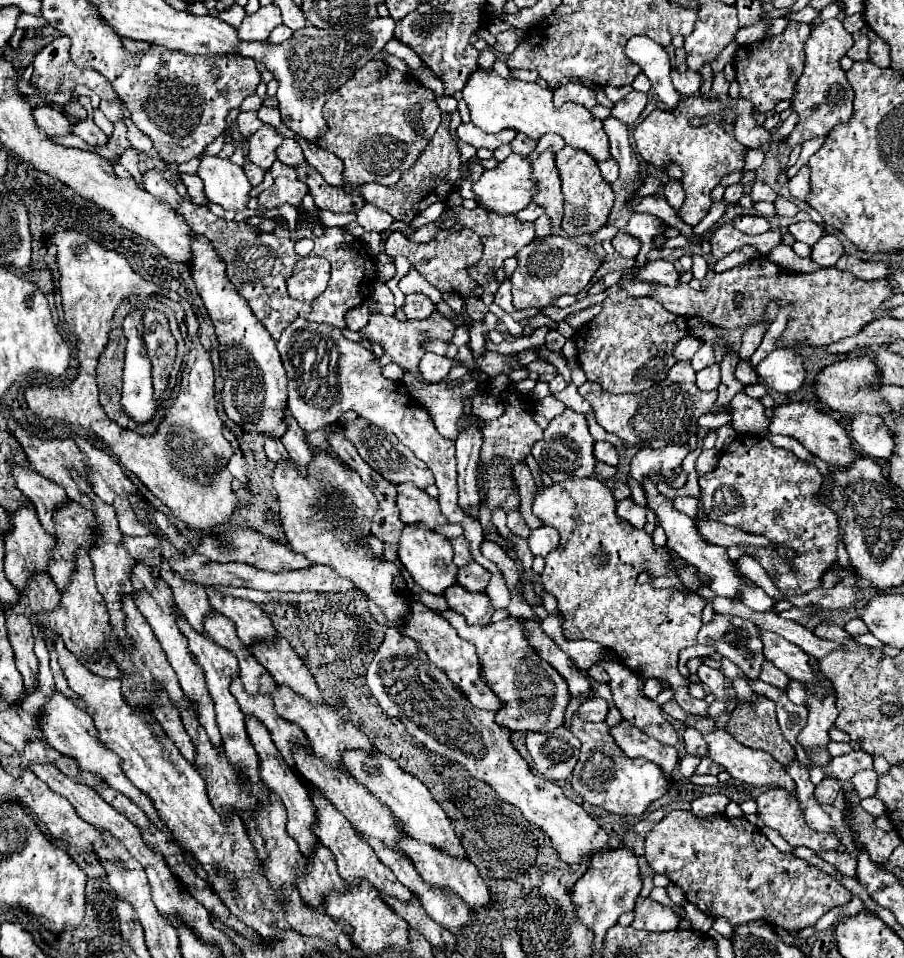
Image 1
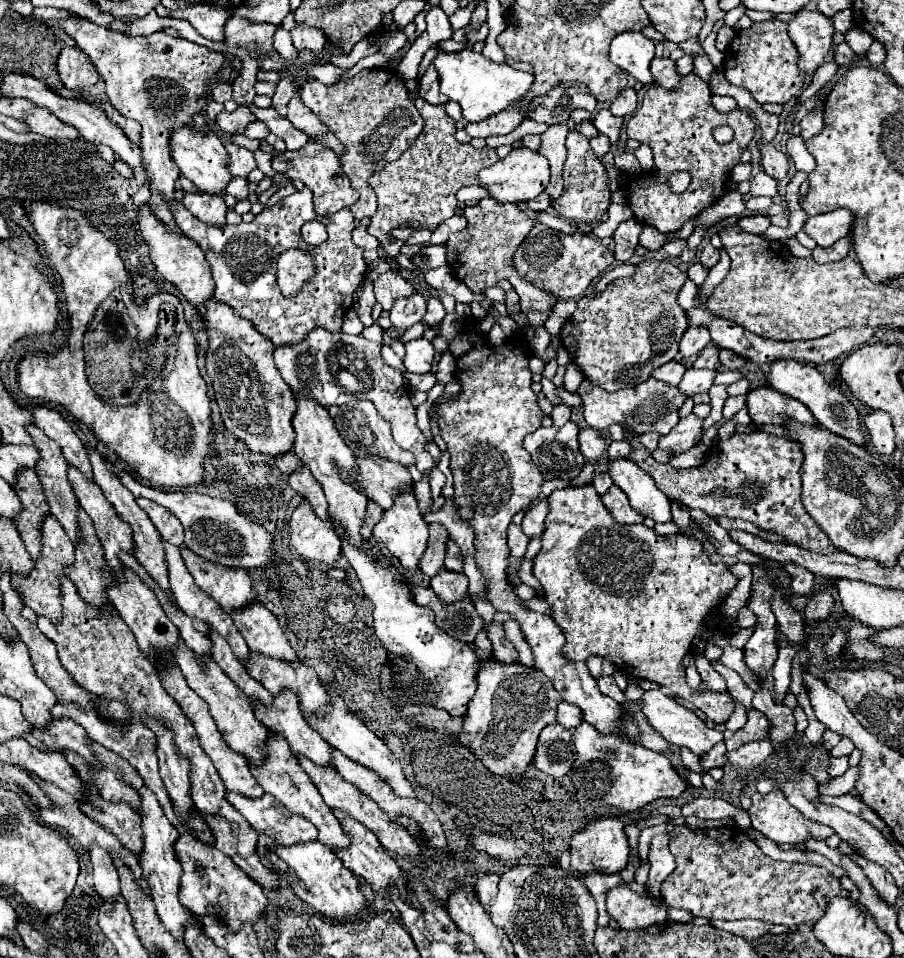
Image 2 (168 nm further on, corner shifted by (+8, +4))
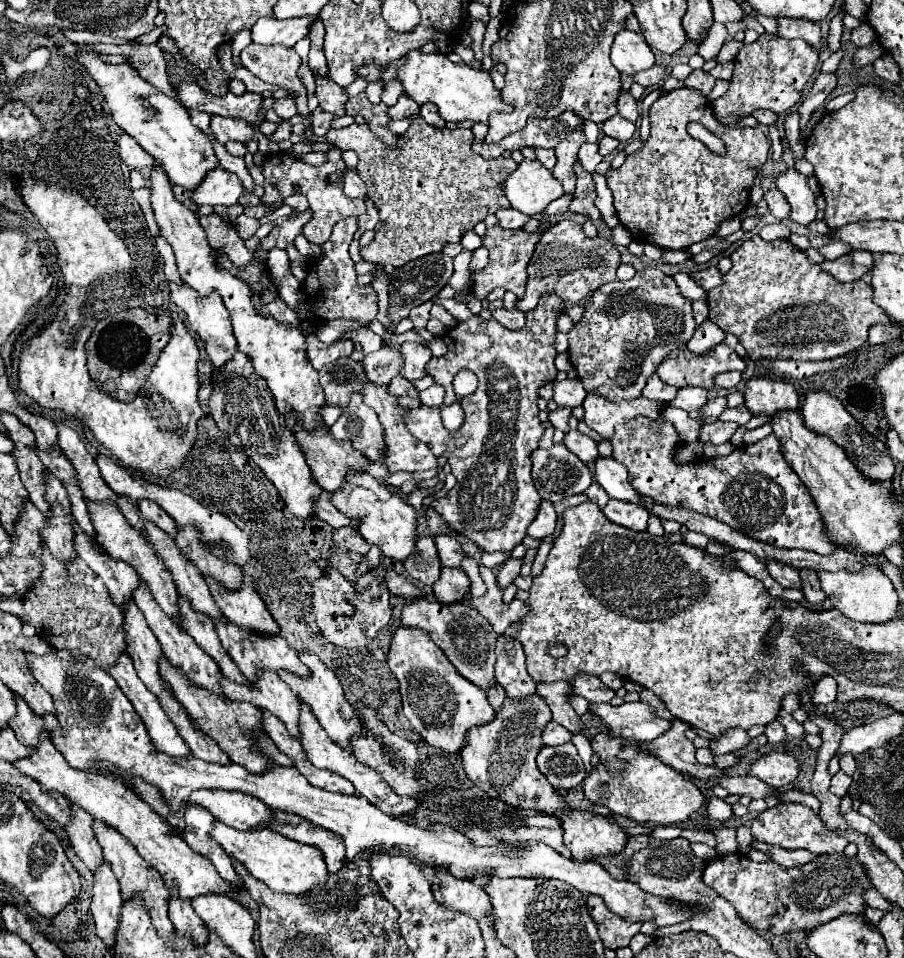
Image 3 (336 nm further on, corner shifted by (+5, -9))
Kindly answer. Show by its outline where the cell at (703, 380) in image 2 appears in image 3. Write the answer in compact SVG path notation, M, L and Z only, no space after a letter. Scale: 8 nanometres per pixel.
M683 387L677 391L675 399L669 401L673 407L685 409L685 411L697 411L707 403L707 391L701 387Z

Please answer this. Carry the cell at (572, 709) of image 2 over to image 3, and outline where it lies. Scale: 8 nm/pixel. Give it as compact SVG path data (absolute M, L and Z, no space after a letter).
M549 721L549 723L545 725L543 733L541 733L543 745L551 745L551 747L563 745L563 743L571 741L571 737L573 737L573 733L571 733L571 731L565 731L565 727L557 725L555 721Z

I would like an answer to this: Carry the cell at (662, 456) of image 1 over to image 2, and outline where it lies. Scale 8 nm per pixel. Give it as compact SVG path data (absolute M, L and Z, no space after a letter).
M694 414L680 418L676 428L670 434L660 438L658 450L670 452L670 456L678 456L678 454L690 450L694 446L694 442L702 436L700 426L702 426L702 418L696 418Z

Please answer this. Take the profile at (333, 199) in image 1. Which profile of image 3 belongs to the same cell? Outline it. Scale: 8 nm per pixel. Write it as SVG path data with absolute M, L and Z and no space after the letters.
M329 147L329 151L325 153L325 163L321 167L309 165L305 161L301 161L295 155L289 153L275 153L265 157L263 163L263 175L265 175L265 195L261 197L263 205L273 205L275 201L281 201L289 195L305 195L309 201L309 209L311 209L311 219L307 221L307 225L303 227L303 235L309 243L317 243L323 245L329 237L333 227L347 217L359 217L365 213L365 203L361 199L349 199L343 193L343 173L345 173L345 161L341 157L341 149L339 147Z

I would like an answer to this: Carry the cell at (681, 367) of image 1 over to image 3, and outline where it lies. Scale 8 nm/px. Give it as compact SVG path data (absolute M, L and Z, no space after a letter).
M653 373L653 375L647 379L647 385L645 385L645 389L643 389L643 395L645 395L647 399L653 399L653 401L671 401L671 399L675 397L675 393L677 393L677 389L671 387L671 385L665 385L665 383L657 377L657 373Z

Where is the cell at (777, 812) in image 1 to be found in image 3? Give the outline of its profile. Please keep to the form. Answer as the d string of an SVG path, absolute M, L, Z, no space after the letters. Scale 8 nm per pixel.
M779 803L777 807L759 813L753 819L751 829L753 829L755 839L765 841L769 845L783 845L785 849L807 849L811 853L835 853L835 851L841 853L847 845L845 837L839 837L825 827L819 813L799 803L789 803L789 805Z

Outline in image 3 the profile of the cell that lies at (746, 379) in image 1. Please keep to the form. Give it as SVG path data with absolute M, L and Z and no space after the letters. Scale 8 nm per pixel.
M725 343L715 345L707 353L695 355L687 347L681 347L659 363L657 375L661 381L673 387L703 387L707 381L713 381L715 375L727 371L745 371L745 361Z

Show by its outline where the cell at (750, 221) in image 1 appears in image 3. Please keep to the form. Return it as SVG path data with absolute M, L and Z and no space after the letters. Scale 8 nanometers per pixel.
M773 223L773 225L765 225L761 231L759 231L759 237L765 239L765 241L777 241L777 239L787 239L791 235L791 229L783 223Z

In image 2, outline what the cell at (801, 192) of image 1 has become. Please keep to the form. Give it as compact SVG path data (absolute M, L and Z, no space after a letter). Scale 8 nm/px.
M790 136L787 142L787 154L797 170L808 172L808 174L814 170L816 166L815 160L806 152L804 142L802 142L800 136Z

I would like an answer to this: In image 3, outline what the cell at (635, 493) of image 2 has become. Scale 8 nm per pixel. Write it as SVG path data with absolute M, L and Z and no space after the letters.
M613 457L595 459L595 481L607 491L611 499L639 503L639 493L627 481L627 469Z

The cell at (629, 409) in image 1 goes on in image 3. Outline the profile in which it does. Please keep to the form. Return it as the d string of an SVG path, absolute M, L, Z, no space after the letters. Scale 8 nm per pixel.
M587 393L585 401L583 401L583 409L585 409L583 421L593 431L597 431L601 437L611 439L615 425L631 421L637 415L657 419L657 417L661 417L661 409L667 407L667 405L669 403L649 401L645 397L639 397L639 399L633 399L633 401L611 403L611 401L607 401L605 397L601 397L597 393Z

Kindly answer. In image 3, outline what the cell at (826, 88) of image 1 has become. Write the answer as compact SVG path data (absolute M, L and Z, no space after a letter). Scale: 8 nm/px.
M775 17L777 19L777 35L785 39L805 39L813 47L821 47L821 29L805 19L791 17Z

